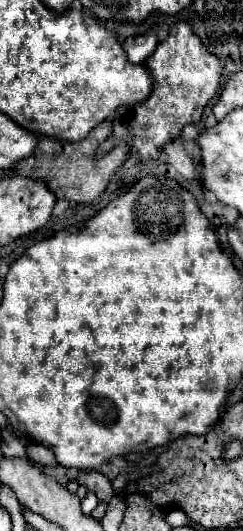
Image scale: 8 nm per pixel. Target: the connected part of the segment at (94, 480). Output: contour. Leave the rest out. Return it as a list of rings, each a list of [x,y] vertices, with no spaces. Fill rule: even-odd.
[[[81,472],[77,482],[87,486],[89,490],[93,490],[101,502],[109,502],[113,498],[111,482],[103,474],[99,474],[99,472]]]

